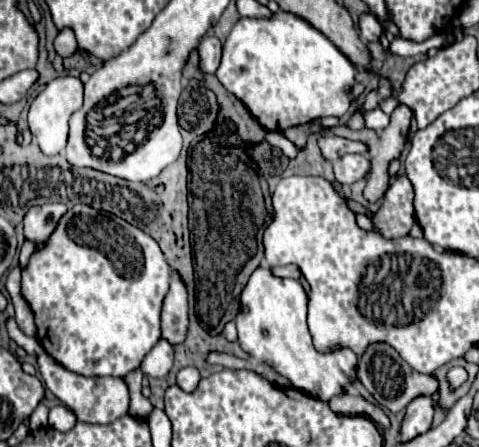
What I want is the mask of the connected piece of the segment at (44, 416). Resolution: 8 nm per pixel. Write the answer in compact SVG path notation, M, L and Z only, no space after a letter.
M40 402L38 408L32 412L28 426L30 426L30 430L38 430L38 428L42 428L46 424L48 424L48 408Z

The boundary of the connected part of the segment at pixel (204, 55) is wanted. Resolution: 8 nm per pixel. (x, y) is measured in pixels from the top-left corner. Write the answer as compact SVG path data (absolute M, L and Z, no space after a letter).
M202 36L198 44L200 60L202 60L202 70L204 72L216 72L222 56L222 42L216 36Z

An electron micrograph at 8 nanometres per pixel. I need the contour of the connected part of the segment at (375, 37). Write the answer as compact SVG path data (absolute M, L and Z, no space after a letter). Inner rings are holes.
M364 14L360 18L360 38L366 42L378 42L382 36L382 26L372 14Z

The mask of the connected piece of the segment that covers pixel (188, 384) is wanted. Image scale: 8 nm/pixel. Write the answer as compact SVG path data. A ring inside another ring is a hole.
M182 368L182 370L178 372L176 384L178 384L184 392L194 392L198 382L200 382L200 374L198 374L196 368Z

